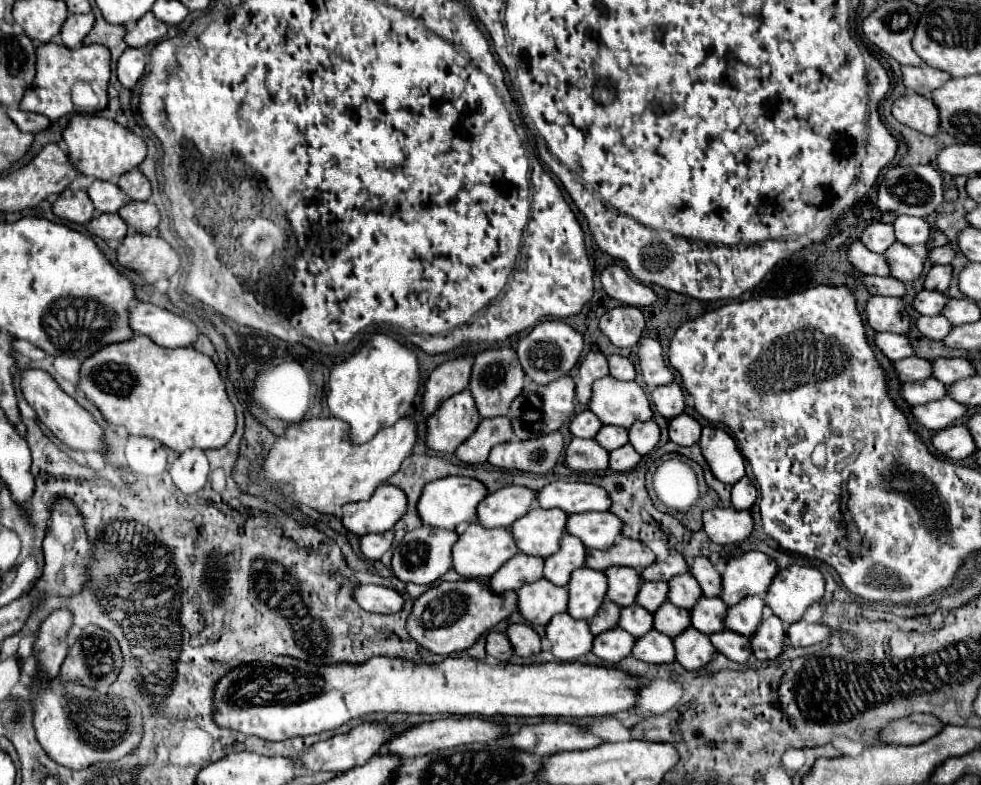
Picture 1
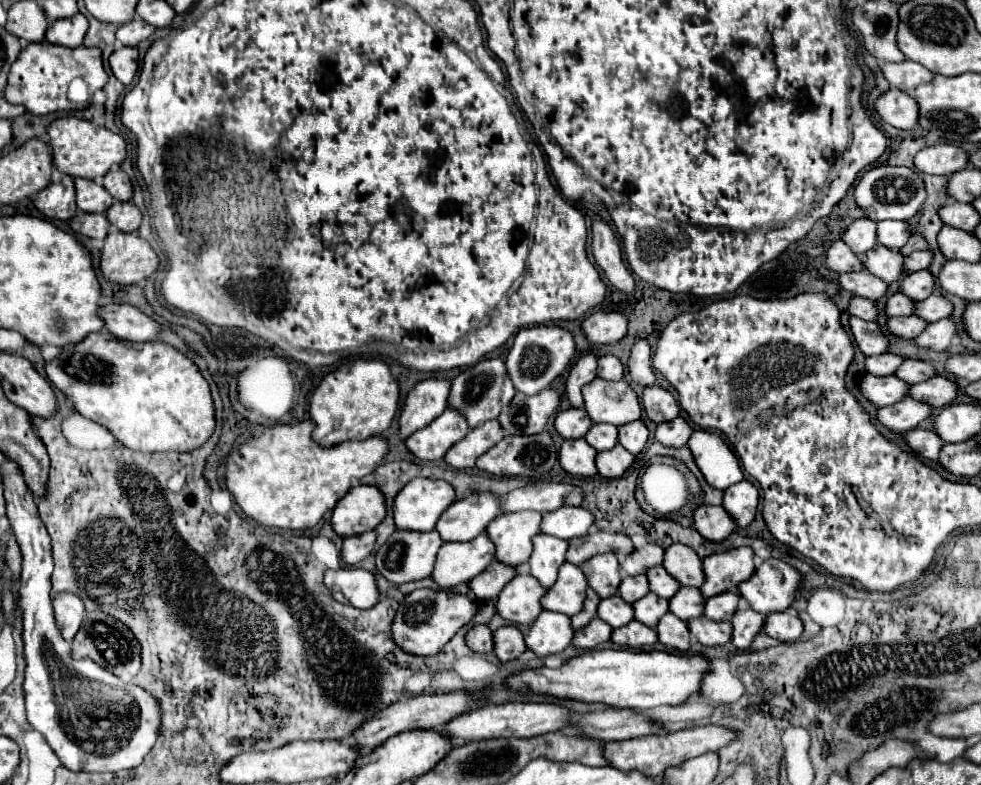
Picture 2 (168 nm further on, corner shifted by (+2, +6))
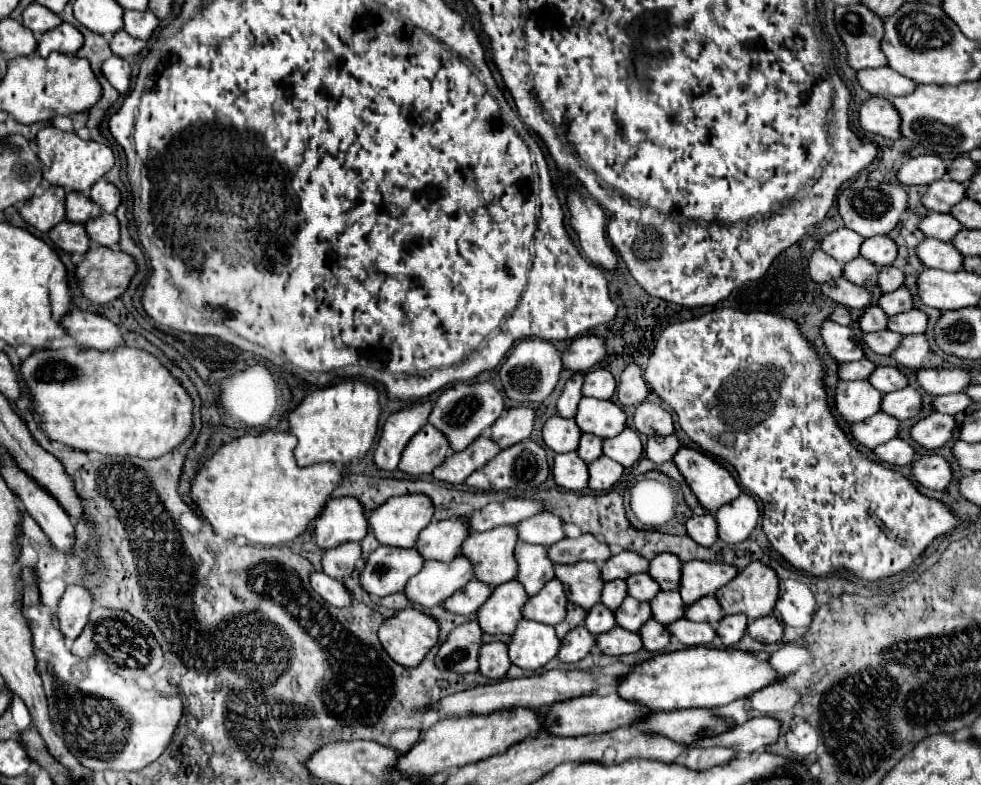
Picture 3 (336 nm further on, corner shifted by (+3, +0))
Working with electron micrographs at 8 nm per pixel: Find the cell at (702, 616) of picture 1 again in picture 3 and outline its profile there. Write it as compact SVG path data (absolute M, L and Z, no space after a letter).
M660 591L660 595L656 595L656 599L650 601L650 605L652 605L654 617L662 625L672 625L674 621L682 619L686 611L686 605L680 599L678 591Z

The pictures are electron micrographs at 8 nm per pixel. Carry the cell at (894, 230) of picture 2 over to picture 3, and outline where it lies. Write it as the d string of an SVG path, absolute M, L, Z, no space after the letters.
M880 235L880 237L870 237L862 243L862 249L860 249L860 255L874 261L876 265L884 267L884 265L890 265L896 255L898 255L898 245L892 237L888 235Z

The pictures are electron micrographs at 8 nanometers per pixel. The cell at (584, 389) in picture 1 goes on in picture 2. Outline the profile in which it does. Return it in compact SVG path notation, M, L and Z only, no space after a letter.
M587 353L583 355L571 369L569 377L567 377L567 385L565 385L565 393L567 399L571 403L571 407L583 407L583 397L581 397L581 387L587 385L589 381L593 381L597 375L597 357Z

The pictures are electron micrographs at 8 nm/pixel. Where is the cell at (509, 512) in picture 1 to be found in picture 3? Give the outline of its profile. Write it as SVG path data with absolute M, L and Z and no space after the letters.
M464 517L444 519L438 523L430 523L418 539L418 551L424 555L424 559L436 559L436 561L452 561L460 549L466 537L470 535L468 521Z

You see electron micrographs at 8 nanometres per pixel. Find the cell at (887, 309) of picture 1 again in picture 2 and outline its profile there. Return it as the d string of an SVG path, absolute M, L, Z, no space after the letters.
M853 297L849 301L849 315L855 315L859 319L865 319L865 321L875 321L879 309L875 305L875 301L869 301L869 299L863 299L863 297Z

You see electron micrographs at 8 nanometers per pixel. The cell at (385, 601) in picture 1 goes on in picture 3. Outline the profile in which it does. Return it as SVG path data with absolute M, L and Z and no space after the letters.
M312 573L310 583L312 583L312 589L334 607L350 607L354 603L350 589L342 581L330 579L324 573Z

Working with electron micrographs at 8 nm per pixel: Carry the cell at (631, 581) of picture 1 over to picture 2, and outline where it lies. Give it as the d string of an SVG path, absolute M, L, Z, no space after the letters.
M603 553L597 557L591 557L589 561L579 565L581 571L585 573L589 587L601 597L611 597L617 593L617 587L621 583L621 569L617 555L613 553Z

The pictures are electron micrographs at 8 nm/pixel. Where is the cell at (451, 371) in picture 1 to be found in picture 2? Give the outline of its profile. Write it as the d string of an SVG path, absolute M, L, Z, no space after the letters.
M425 379L407 393L399 415L399 439L407 439L411 433L427 427L447 409L449 387L451 383L445 379Z

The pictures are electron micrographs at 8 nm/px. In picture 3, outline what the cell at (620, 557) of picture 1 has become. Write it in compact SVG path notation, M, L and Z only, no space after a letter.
M580 535L576 539L562 539L548 547L548 555L554 563L578 563L578 561L594 561L604 563L612 557L610 547L598 541L594 535Z

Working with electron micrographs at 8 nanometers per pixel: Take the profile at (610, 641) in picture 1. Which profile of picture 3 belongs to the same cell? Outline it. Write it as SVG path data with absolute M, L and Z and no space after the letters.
M576 627L562 639L558 659L564 663L580 661L590 653L594 645L596 645L596 635L592 635L586 627Z

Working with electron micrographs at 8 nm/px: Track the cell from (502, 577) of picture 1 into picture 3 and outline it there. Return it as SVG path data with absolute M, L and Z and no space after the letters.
M472 579L466 587L456 591L452 597L444 601L444 607L458 615L468 615L478 611L486 599L492 595L492 587L488 583L482 583L478 579Z

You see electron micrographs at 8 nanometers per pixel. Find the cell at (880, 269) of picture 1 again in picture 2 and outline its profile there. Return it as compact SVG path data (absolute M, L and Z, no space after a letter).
M835 241L827 251L827 269L835 273L851 273L863 271L863 265L861 259L843 241Z

